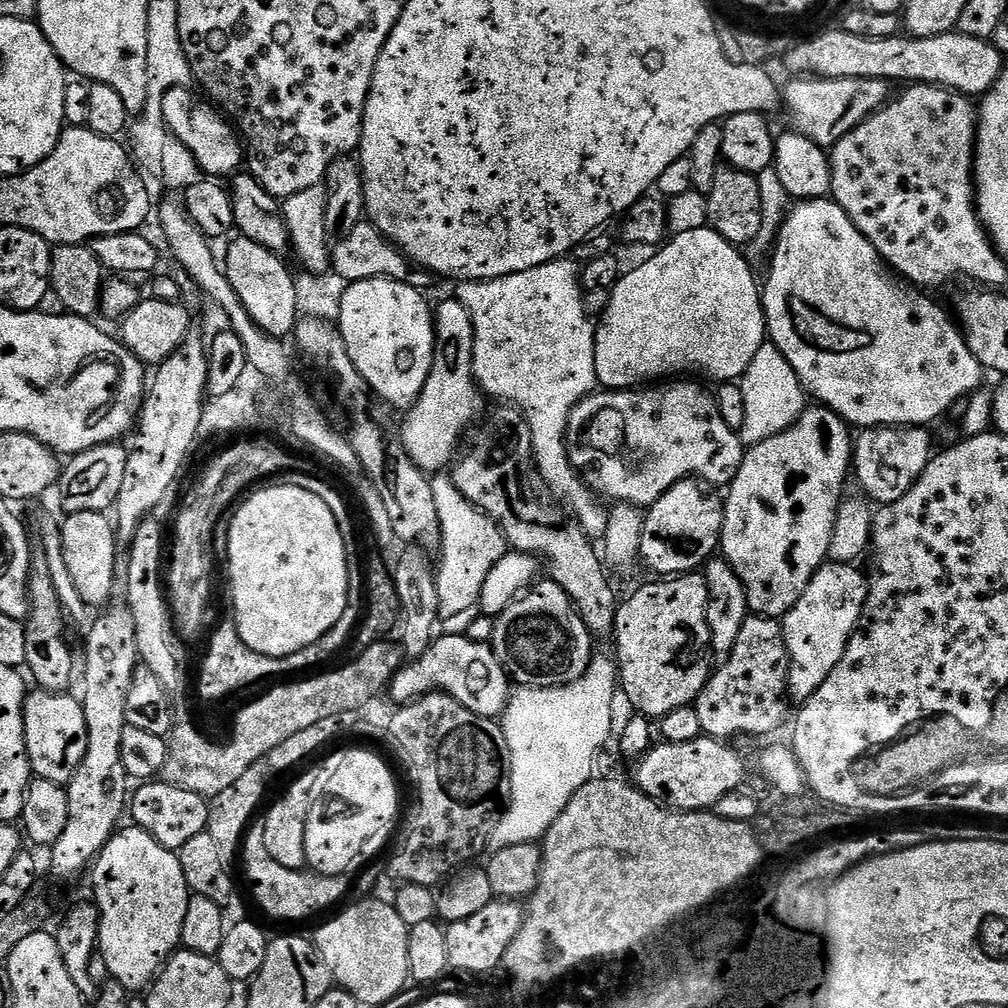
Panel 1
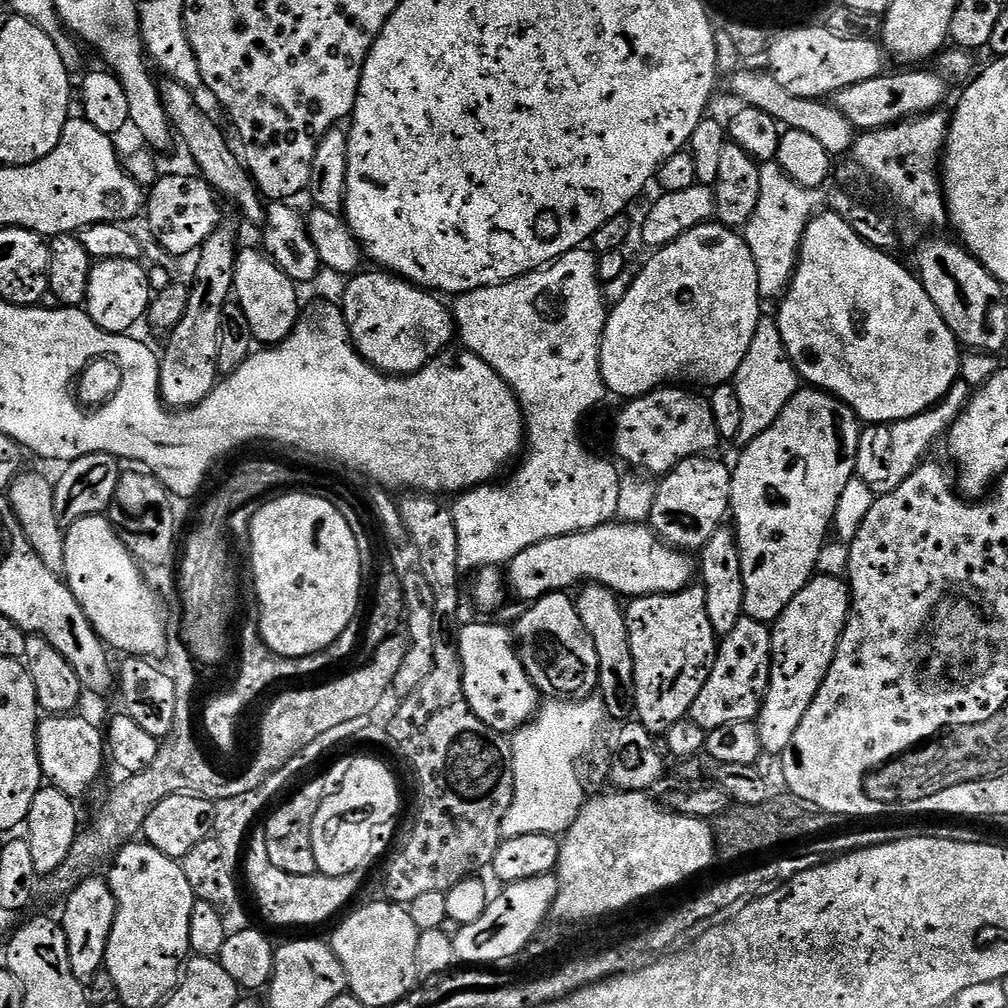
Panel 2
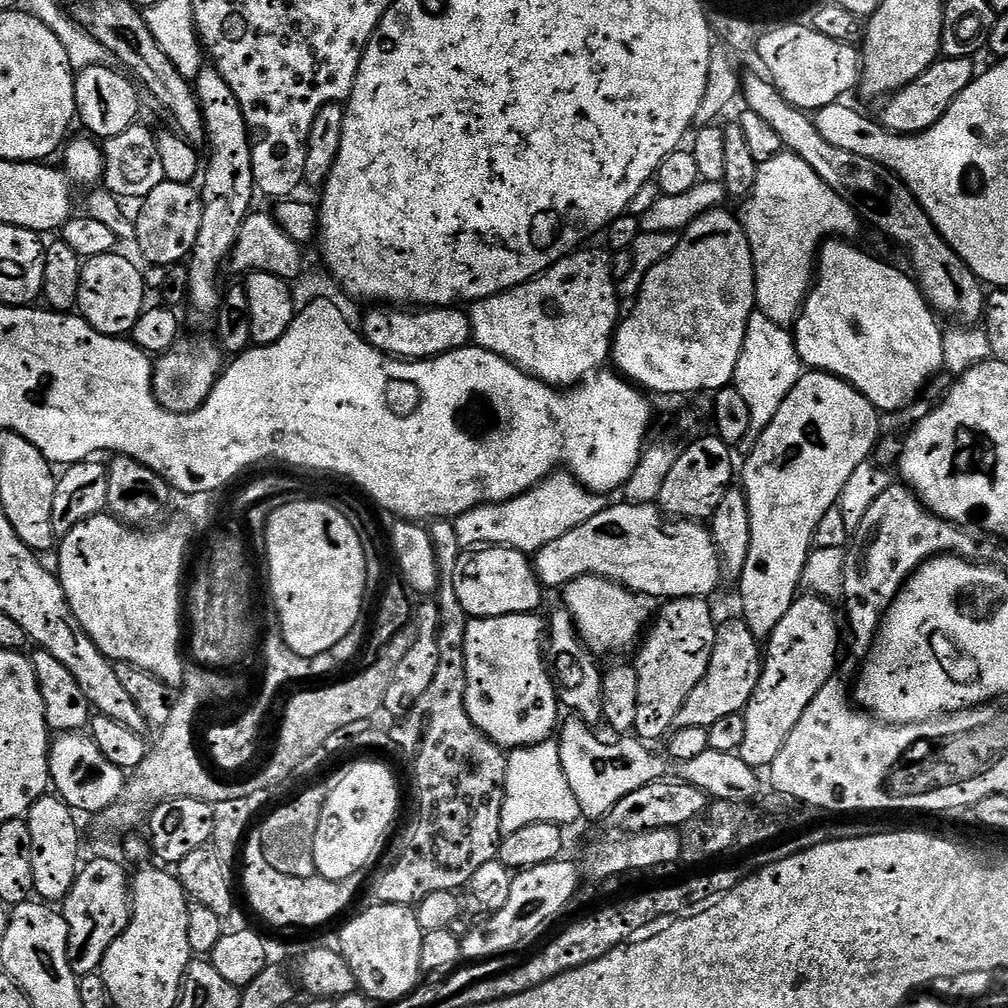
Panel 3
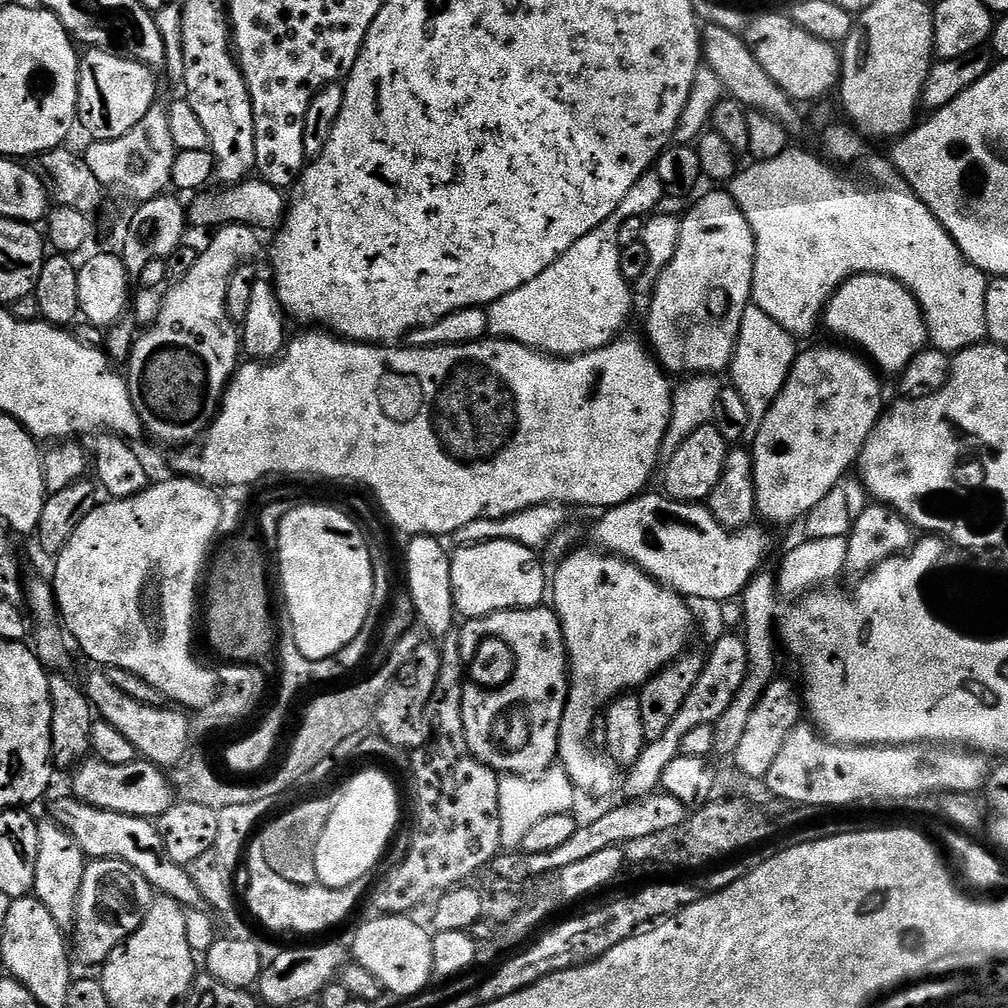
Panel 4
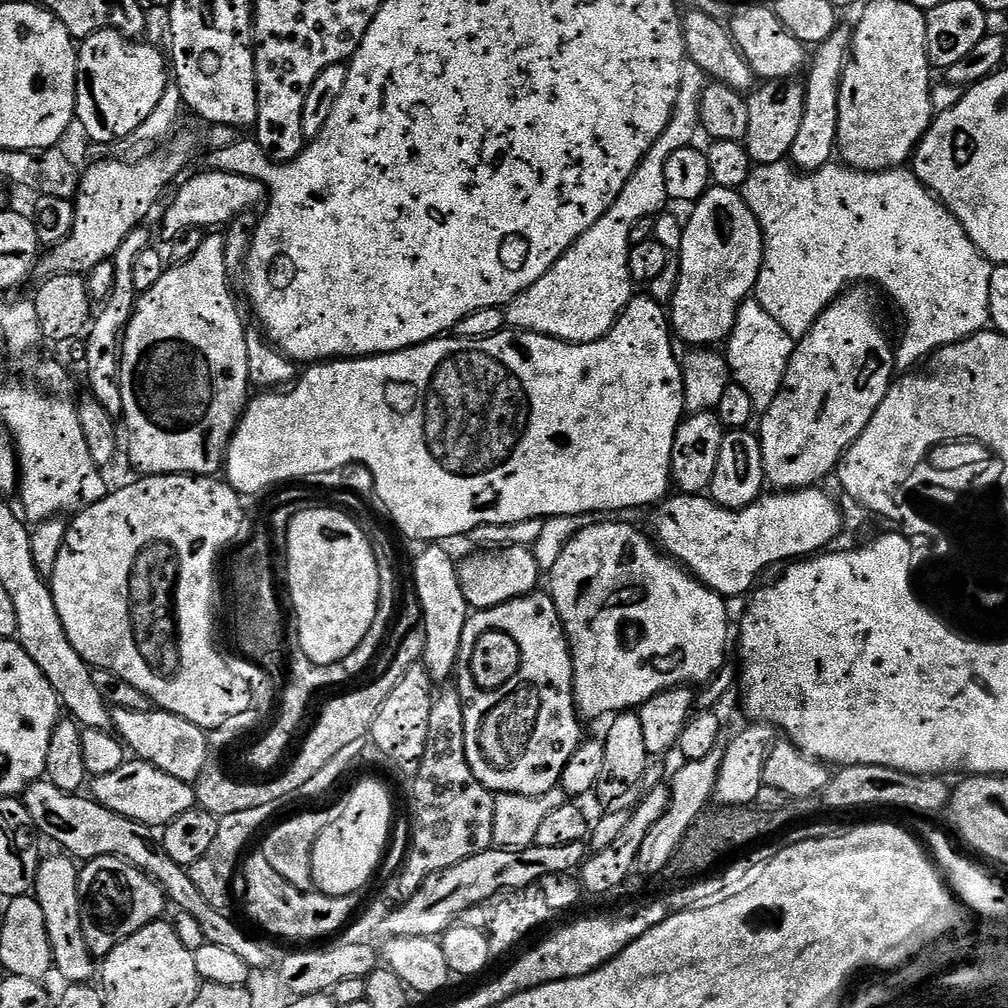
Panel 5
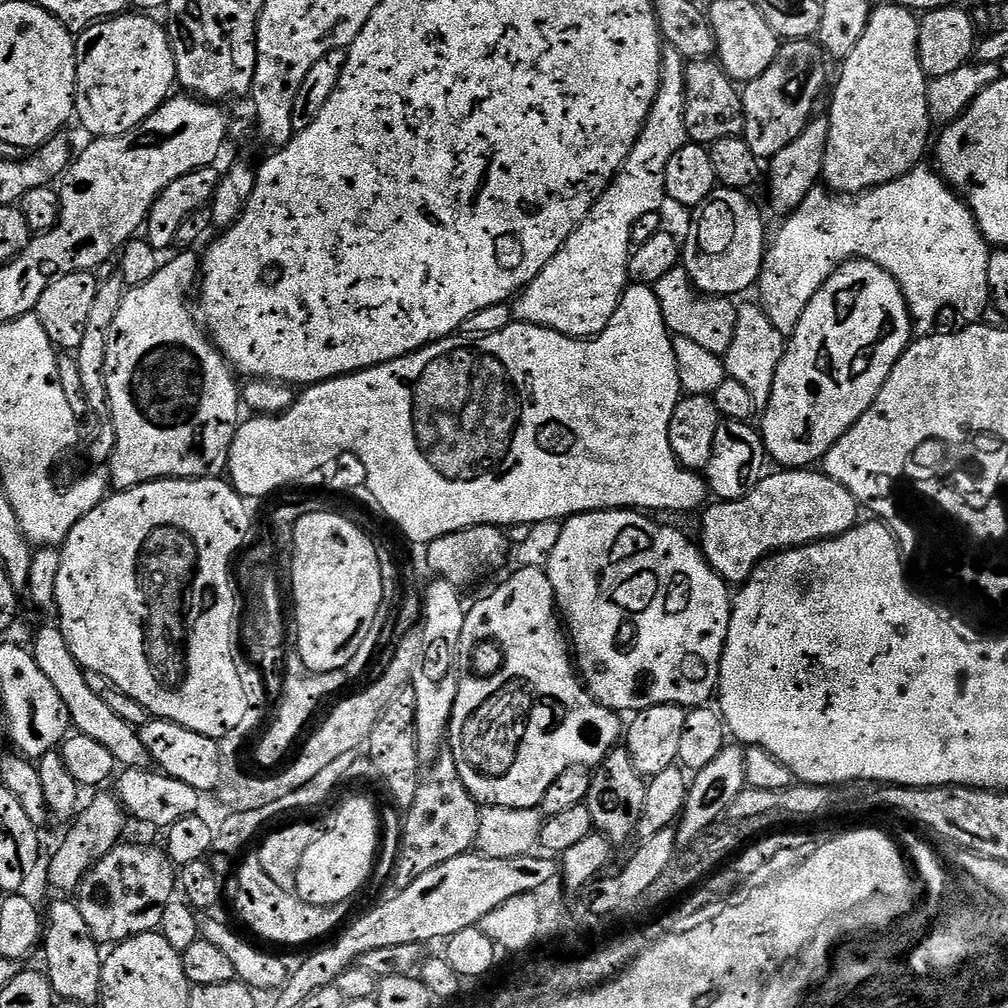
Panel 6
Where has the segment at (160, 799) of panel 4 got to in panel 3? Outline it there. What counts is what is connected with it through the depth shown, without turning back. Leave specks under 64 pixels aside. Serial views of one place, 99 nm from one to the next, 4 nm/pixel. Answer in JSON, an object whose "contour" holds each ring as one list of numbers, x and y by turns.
{"contour":[[83,731,66,732,51,741,48,774,55,795,65,800,69,808,77,814,95,814,106,810,106,806,119,800,126,783,125,769,114,766,114,762,110,762,110,758,106,758,106,754,98,750,91,735]]}

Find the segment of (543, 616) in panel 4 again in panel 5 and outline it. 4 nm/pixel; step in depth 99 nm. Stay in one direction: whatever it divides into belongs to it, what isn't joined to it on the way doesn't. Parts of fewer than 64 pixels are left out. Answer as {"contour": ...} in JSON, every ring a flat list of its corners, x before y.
{"contour":[[536,590,532,592,531,595,516,597,512,601,507,601,502,605,496,605,493,608,482,609,480,611,473,611,469,615,466,626,462,630,462,638,460,639,460,654,461,657,467,658,470,654,473,642,476,640,476,636,480,636,480,628,508,628,508,632,512,632,512,636,516,636,516,640,520,640,520,648,524,648,524,672,520,672,520,676,516,676,516,680,512,680,512,684,508,684,508,688,503,688,502,690,490,690,489,692,483,692,471,678,464,678,464,681,459,681,458,687,460,689,460,696,464,699,464,733,466,734,466,762,470,762,470,770,474,770,474,778,478,778,478,782,482,782,482,786,486,786,488,791,493,794,514,794,515,796,541,796,547,792,553,791,560,784,560,776,563,774,563,768,568,762,570,762,571,756,576,750,578,750,581,741,582,735,580,735,580,723,582,723,581,717,576,711,576,699,572,697,572,649,568,647,568,636,564,633,564,623,560,621,560,615,556,609,556,604,552,601,551,595,547,591,542,592,543,590]]}

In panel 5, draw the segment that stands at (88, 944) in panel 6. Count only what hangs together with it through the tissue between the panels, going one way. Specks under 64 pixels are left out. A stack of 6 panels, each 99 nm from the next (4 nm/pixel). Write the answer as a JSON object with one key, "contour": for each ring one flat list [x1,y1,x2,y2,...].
{"contour":[[67,854,45,855,36,872,34,895,42,906,42,918,46,918,46,934,52,947,52,963,60,971,64,982,87,984,97,975,98,964,84,937,84,915,80,912,80,868,77,861]]}

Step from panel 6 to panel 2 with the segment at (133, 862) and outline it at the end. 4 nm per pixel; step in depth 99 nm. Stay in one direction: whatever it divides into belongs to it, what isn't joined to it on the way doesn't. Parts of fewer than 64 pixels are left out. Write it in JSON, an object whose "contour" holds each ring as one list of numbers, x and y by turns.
{"contour":[[93,878,76,887,63,901,62,907,64,907,62,927,66,934,70,970,74,978,88,982,104,967,106,946,112,922,116,917,116,899,113,898,107,879]]}

